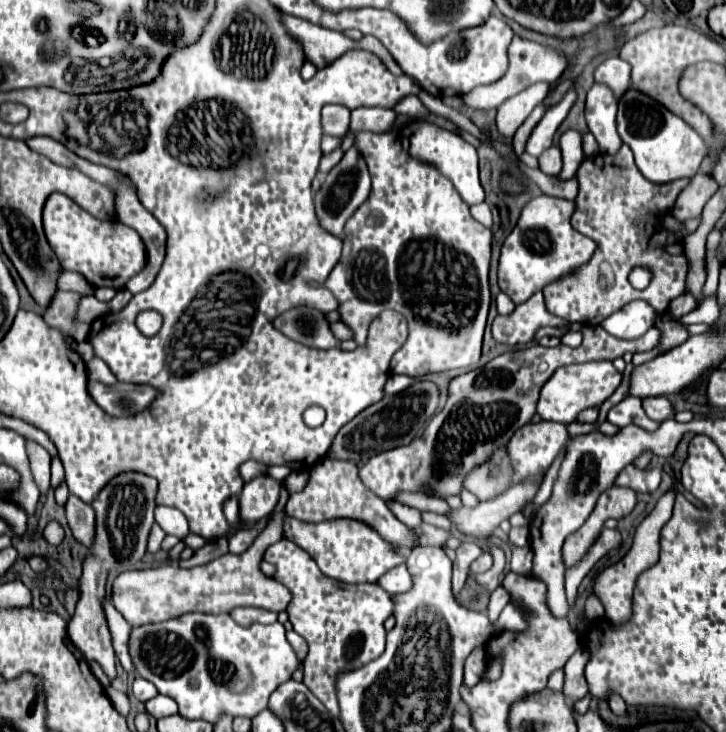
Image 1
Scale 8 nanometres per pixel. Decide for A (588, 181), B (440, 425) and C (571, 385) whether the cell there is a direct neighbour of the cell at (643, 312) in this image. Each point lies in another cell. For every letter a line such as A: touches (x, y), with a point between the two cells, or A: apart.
A: touches (628, 303)
B: touches (623, 338)
C: apart

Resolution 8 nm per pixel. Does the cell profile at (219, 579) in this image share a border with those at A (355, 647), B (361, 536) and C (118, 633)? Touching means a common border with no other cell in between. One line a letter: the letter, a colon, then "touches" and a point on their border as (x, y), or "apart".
A: touches (284, 588)
B: touches (283, 527)
C: touches (120, 613)

